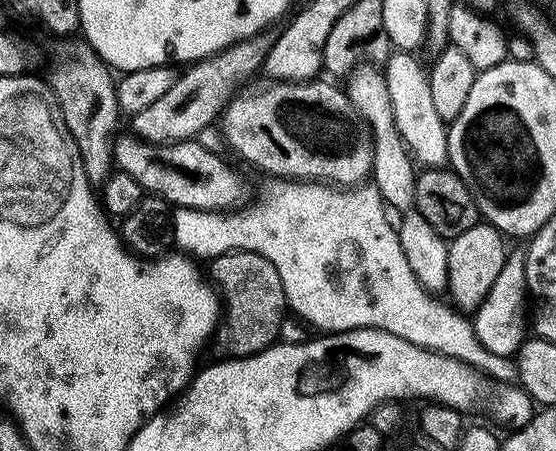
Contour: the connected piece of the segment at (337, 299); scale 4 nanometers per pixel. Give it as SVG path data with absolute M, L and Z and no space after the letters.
M284 178L266 179L266 184L262 186L261 193L257 196L257 201L246 203L244 206L227 212L197 212L193 208L174 207L173 224L171 223L171 240L174 245L178 244L182 253L188 254L193 258L214 258L234 250L253 251L255 254L262 255L271 262L275 270L278 271L279 279L282 282L282 288L285 291L288 307L294 312L297 311L303 319L315 327L321 328L322 333L332 334L334 332L350 332L353 328L378 328L384 332L395 334L407 342L411 342L420 348L429 348L432 352L440 352L442 356L451 356L455 359L464 361L486 377L494 376L497 382L512 383L517 380L517 365L508 356L500 356L492 353L476 336L472 323L460 311L452 307L439 304L429 292L420 284L419 278L412 273L411 266L408 265L407 257L400 248L400 240L397 237L397 230L394 225L387 222L385 217L386 205L380 199L365 196L364 187L357 186L352 190L346 190L341 186L334 186L324 182L314 182L312 180L286 180Z

